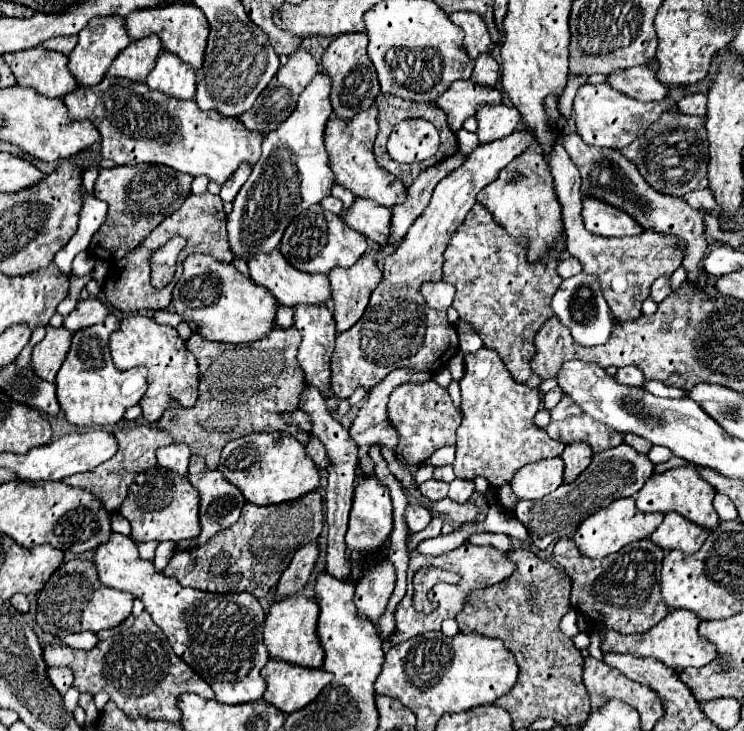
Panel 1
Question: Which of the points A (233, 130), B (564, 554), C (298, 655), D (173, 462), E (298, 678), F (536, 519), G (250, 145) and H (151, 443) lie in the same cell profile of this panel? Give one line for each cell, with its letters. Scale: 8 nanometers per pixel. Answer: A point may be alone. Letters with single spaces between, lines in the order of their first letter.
A G
B
C
D
E
F
H

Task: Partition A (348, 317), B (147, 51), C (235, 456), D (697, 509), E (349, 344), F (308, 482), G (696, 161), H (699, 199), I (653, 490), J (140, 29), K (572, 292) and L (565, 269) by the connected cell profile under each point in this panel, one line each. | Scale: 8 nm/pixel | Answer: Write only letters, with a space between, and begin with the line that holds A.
A
B
C F
D I
E
G
H
J
K
L

